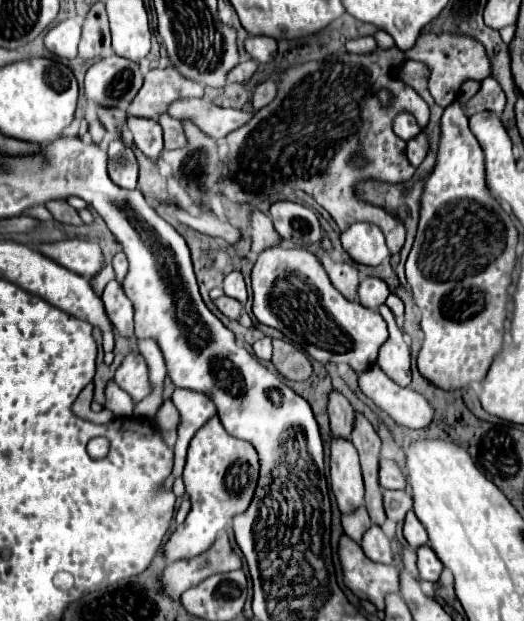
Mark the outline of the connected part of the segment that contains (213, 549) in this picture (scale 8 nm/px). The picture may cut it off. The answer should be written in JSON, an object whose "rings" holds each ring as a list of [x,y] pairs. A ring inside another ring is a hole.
{"rings":[[[221,533],[217,541],[197,557],[179,559],[167,565],[163,575],[163,593],[179,599],[185,589],[201,583],[205,577],[235,569],[241,569],[241,559],[233,553],[227,533]]]}

